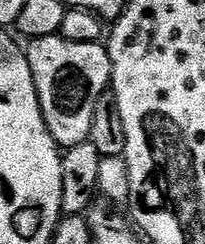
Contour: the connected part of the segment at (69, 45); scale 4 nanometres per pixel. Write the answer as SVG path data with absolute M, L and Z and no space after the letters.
M60 34L32 40L28 46L39 105L51 137L62 149L89 142L96 102L104 91L110 90L113 78L108 50L101 43L67 41Z

